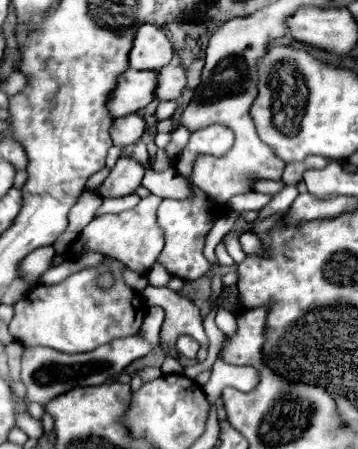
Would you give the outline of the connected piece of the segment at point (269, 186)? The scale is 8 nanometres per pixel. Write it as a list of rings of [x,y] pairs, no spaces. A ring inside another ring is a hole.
[[[260,181],[254,185],[254,191],[262,191],[266,195],[276,195],[278,191],[282,191],[284,183],[282,181]]]

